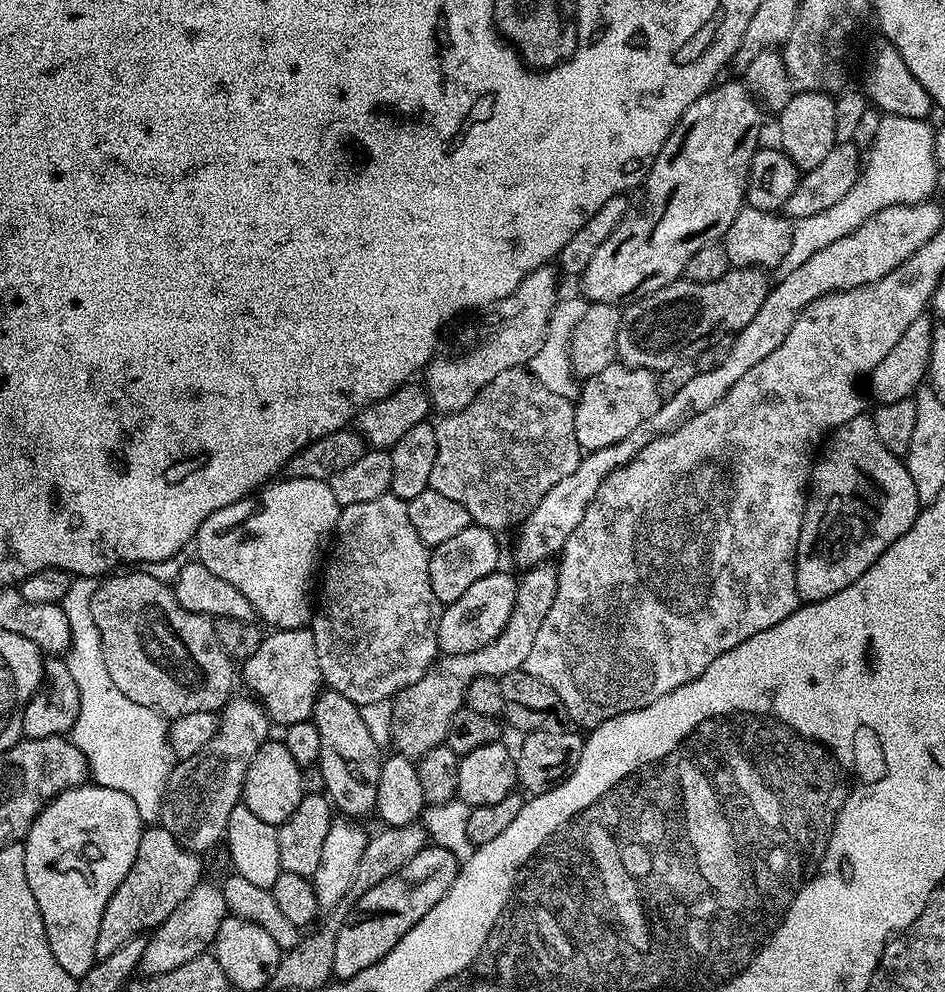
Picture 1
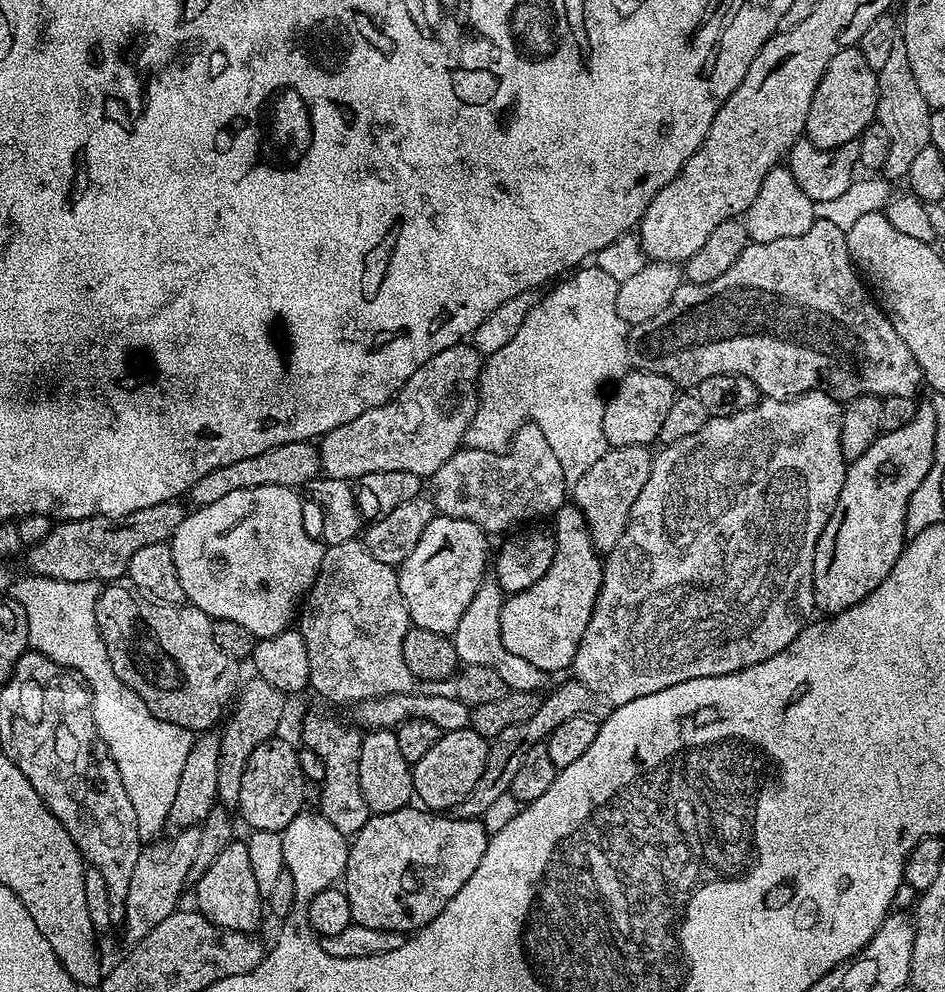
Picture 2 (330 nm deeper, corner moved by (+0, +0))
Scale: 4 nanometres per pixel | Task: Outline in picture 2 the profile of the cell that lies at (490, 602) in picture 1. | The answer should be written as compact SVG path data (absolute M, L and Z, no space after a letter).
M565 506L554 513L555 520L556 549L550 570L546 570L534 586L511 593L505 599L500 615L502 646L506 646L510 654L526 658L526 662L549 674L563 668L571 669L578 642L582 642L590 614L594 614L594 602L600 593L604 573L601 553L592 544L588 519L575 506Z

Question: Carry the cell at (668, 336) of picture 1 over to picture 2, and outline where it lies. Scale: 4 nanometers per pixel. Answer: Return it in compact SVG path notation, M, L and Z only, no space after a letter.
M819 218L813 222L810 230L806 230L806 234L798 234L798 238L778 238L775 242L758 242L757 244L749 242L746 250L738 254L738 262L734 262L734 266L730 266L730 270L723 272L719 278L714 278L714 282L681 283L680 288L674 290L674 298L670 298L670 302L666 302L664 309L654 314L654 318L641 324L631 325L628 333L628 358L633 369L665 376L677 386L683 386L683 384L695 386L714 374L738 374L742 378L750 378L750 382L754 382L761 397L770 400L791 400L794 396L801 396L803 392L813 390L823 390L841 402L847 402L859 396L906 398L907 396L915 397L916 391L922 388L920 367L914 354L910 354L906 342L898 338L894 326L890 326L888 317L866 291L866 285L860 273L856 271L856 265L852 263L848 253L848 238L845 229L834 226L834 222Z

